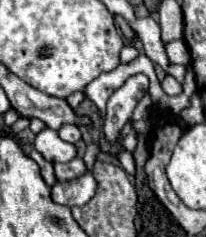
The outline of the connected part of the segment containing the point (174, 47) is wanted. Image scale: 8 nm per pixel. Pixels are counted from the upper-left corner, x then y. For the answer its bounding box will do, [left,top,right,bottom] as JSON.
[166,39,190,63]

